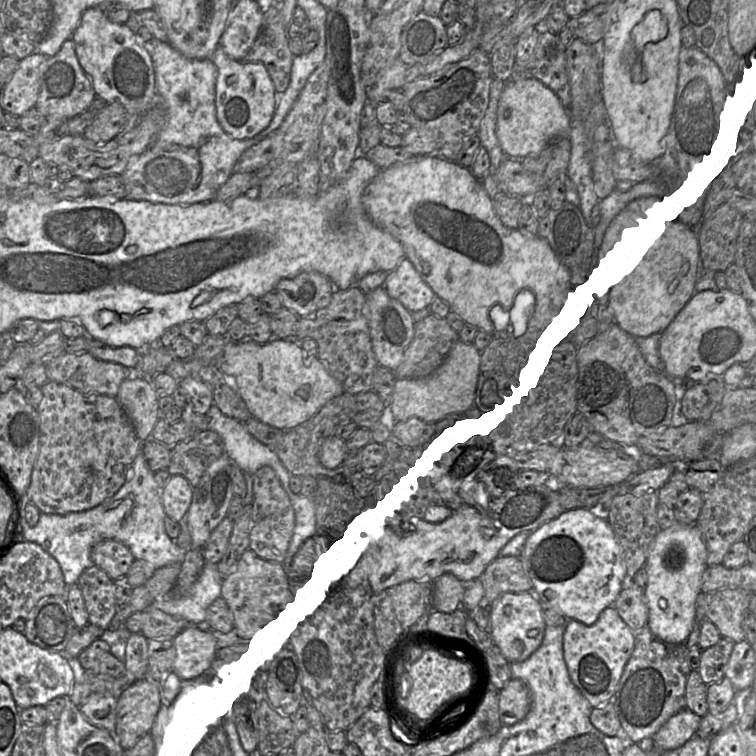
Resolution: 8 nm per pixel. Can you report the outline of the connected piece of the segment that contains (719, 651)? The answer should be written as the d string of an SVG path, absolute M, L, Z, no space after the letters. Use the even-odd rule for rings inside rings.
M722 637L715 645L702 650L698 671L706 685L718 682L725 677L734 644L733 640Z

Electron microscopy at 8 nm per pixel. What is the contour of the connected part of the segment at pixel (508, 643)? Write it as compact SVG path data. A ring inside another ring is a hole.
M533 592L504 593L488 605L489 633L507 661L523 662L541 645L546 629L543 608Z

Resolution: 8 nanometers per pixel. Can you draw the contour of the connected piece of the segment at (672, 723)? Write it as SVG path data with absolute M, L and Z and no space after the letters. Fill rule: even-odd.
M684 709L670 717L652 736L655 748L668 751L683 746L696 735L702 718L689 709Z

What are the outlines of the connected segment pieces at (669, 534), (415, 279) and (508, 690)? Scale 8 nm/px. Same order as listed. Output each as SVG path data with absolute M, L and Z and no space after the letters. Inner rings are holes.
M677 521L655 536L645 563L648 580L644 593L649 609L647 625L660 640L683 644L689 637L696 617L696 598L702 591L703 574L708 567L707 548L695 524Z
M406 257L388 274L382 287L411 313L429 308L436 297Z
M511 679L499 691L499 717L502 725L512 726L522 721L531 708L531 693L519 679Z

